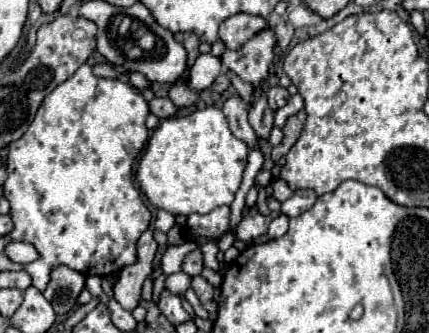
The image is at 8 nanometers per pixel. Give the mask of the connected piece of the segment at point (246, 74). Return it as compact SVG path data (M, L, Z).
M263 30L257 36L253 36L243 48L235 52L225 50L221 60L227 70L235 72L255 90L261 90L263 80L269 76L269 68L273 62L273 48L275 48L273 30Z

